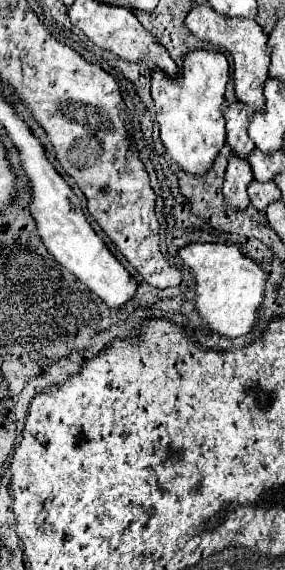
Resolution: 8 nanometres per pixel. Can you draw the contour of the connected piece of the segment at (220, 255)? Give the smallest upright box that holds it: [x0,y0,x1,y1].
[178,244,264,338]

